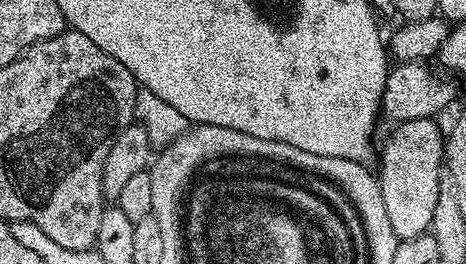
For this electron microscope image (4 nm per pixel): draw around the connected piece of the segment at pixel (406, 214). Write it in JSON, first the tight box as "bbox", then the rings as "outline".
{"bbox":[379,117,447,240],"outline":[[[430,117],[396,124],[381,151],[379,178],[383,202],[391,220],[391,229],[395,229],[398,240],[424,235],[433,225],[435,205],[443,186],[441,171],[443,175],[447,142],[443,131],[437,128],[437,121]]]}

